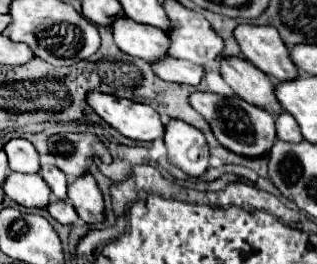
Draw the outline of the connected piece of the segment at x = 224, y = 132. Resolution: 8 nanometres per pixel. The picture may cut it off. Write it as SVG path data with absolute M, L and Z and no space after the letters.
M193 93L191 105L211 123L211 129L219 143L229 151L243 157L265 157L275 143L275 117L261 107L249 105L239 97L221 97L217 93Z

